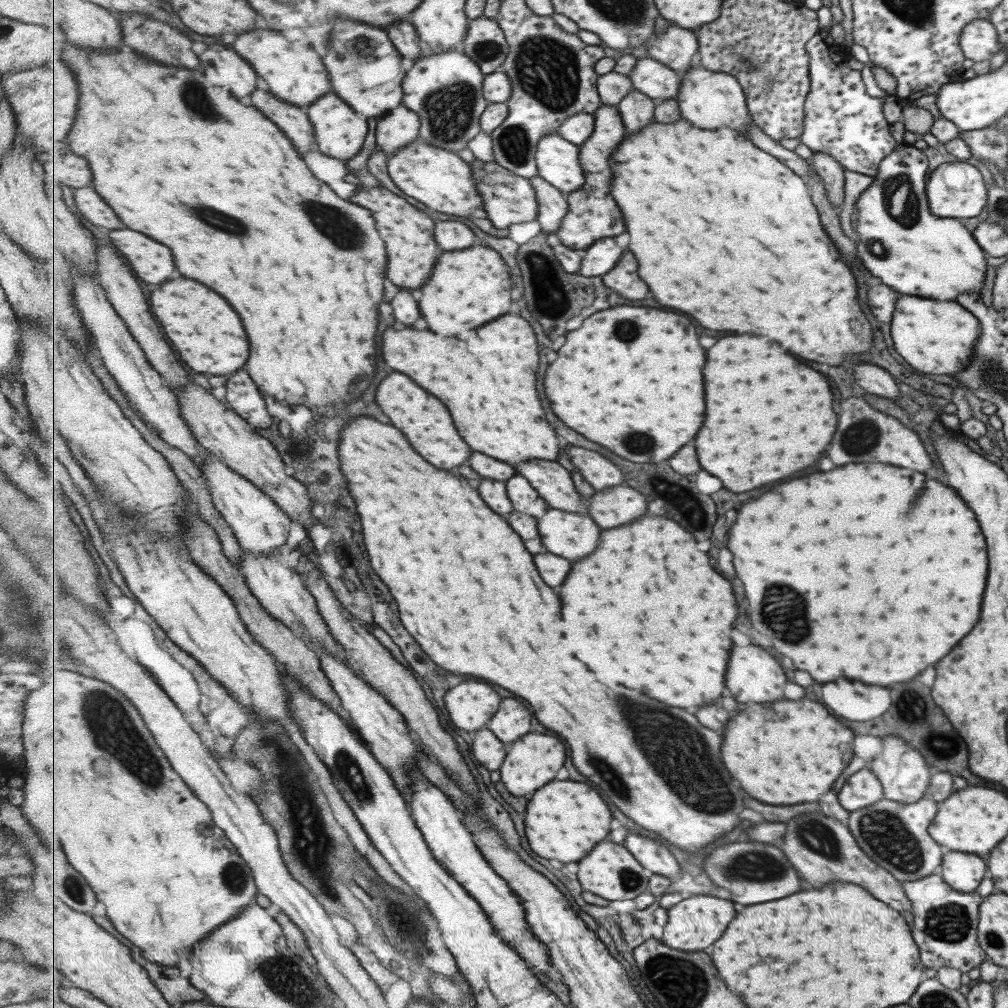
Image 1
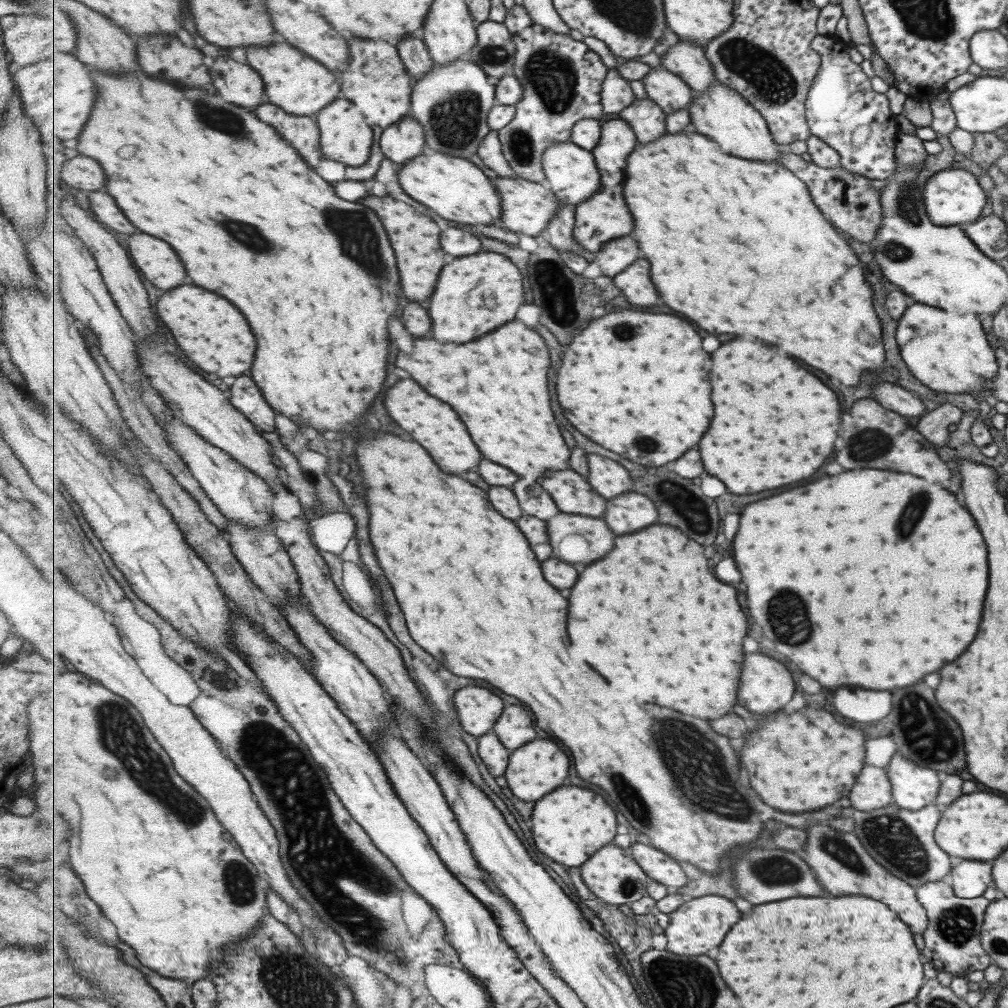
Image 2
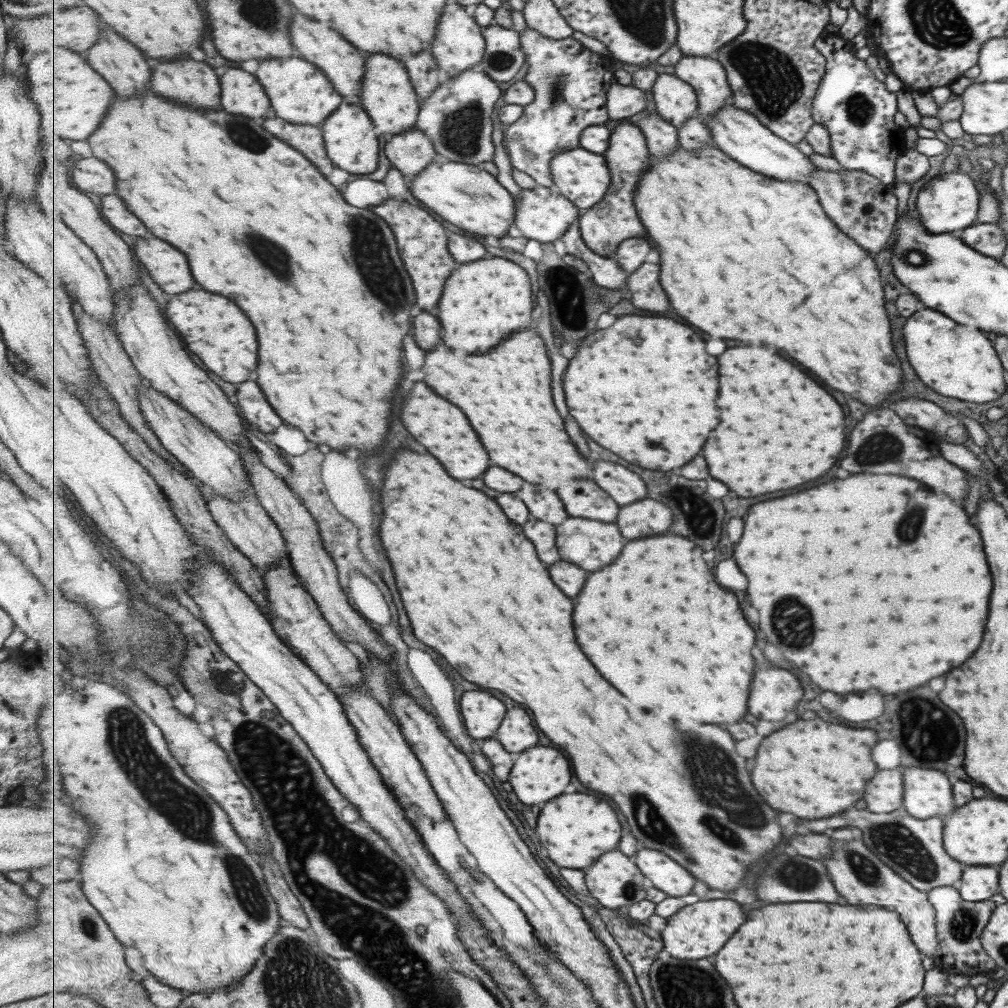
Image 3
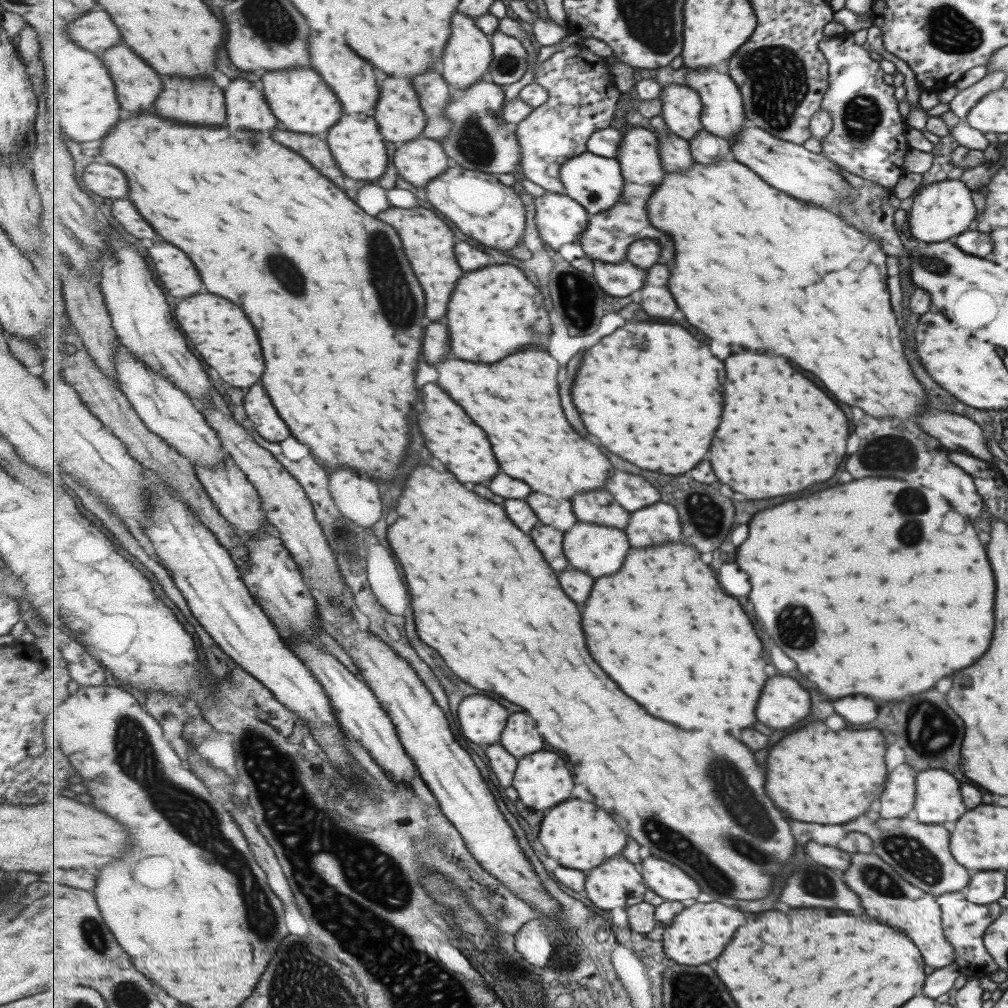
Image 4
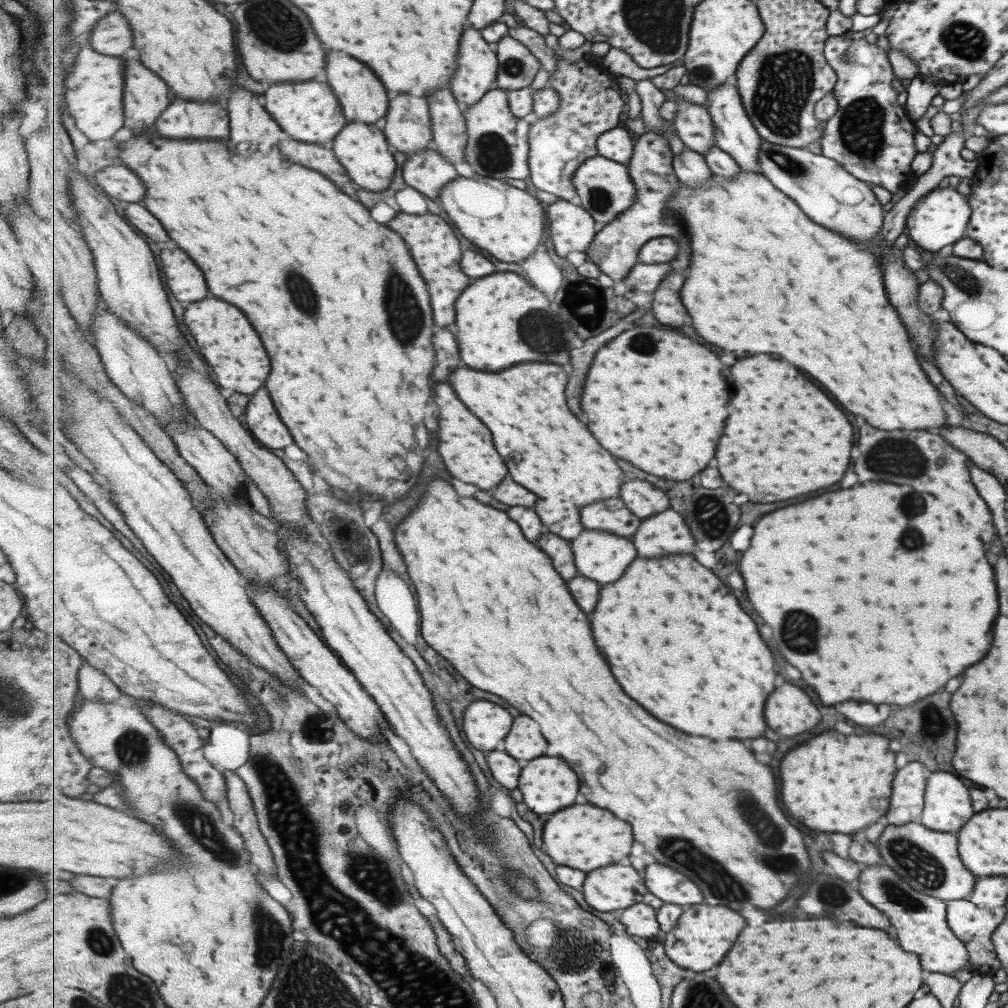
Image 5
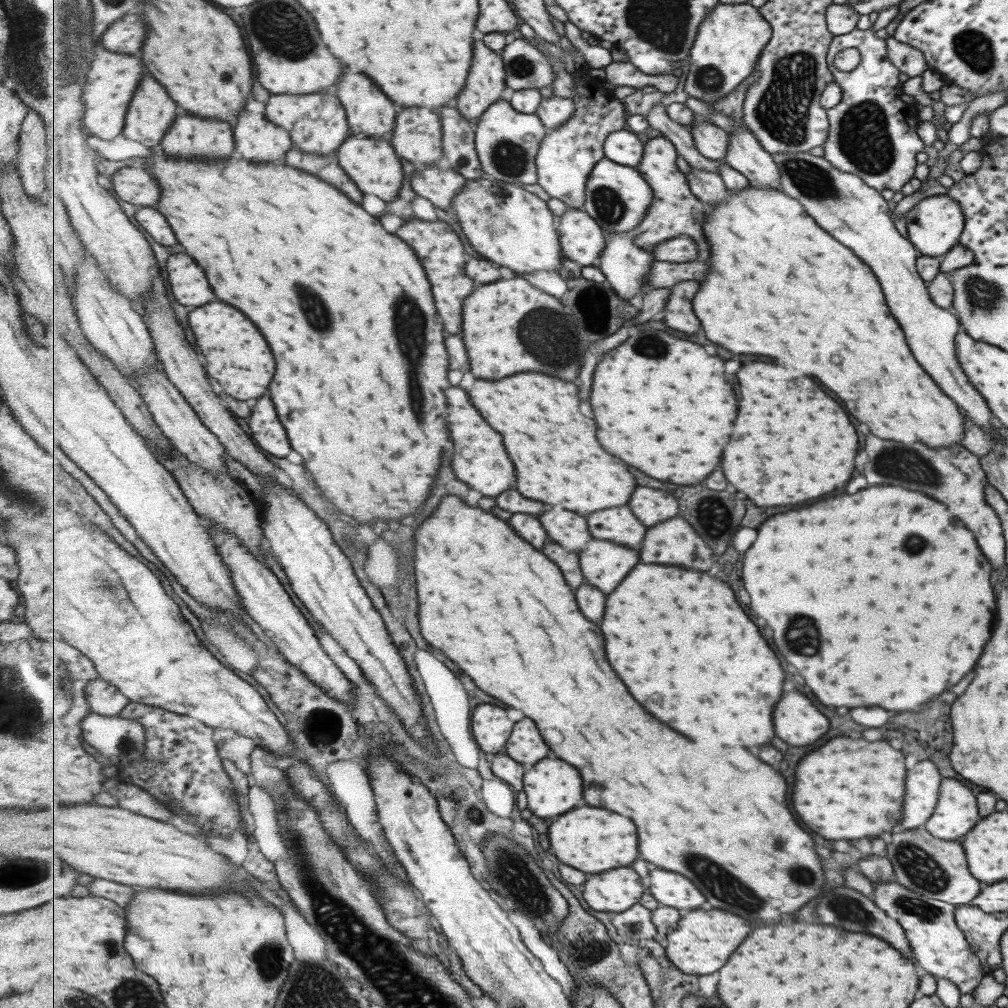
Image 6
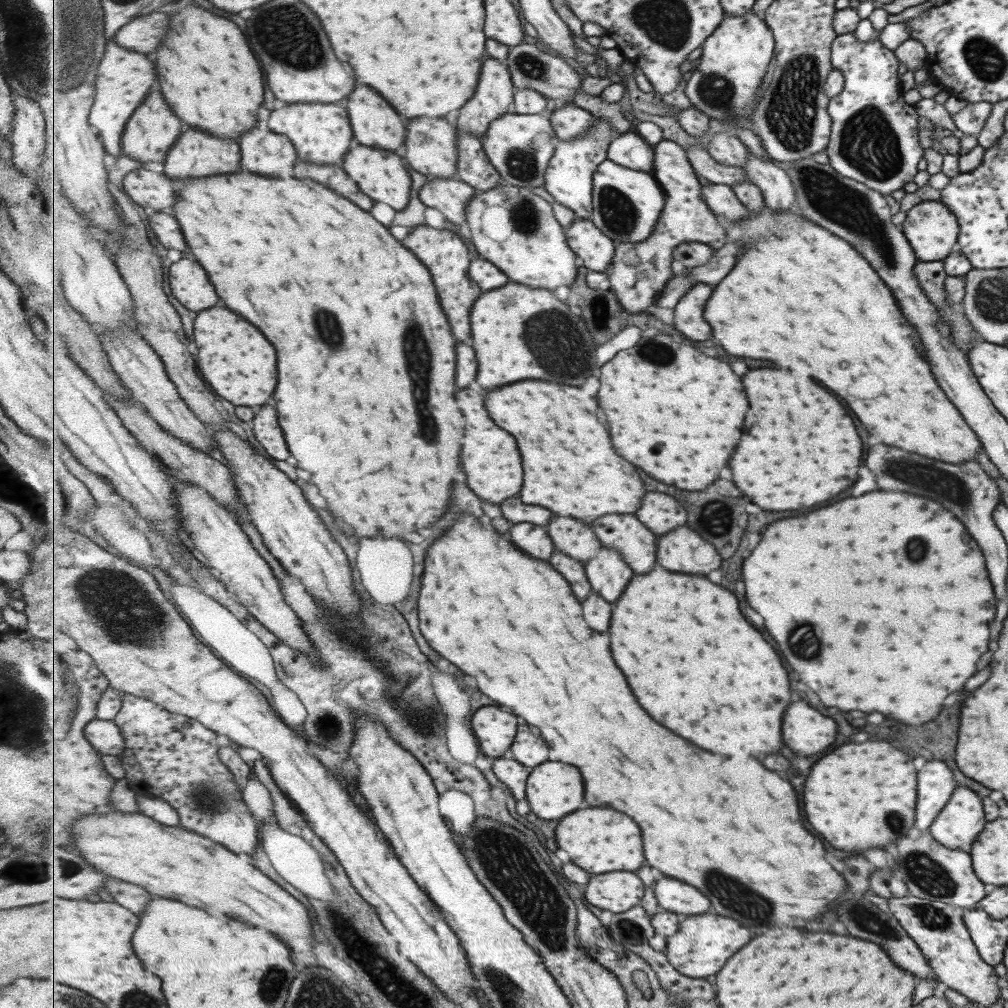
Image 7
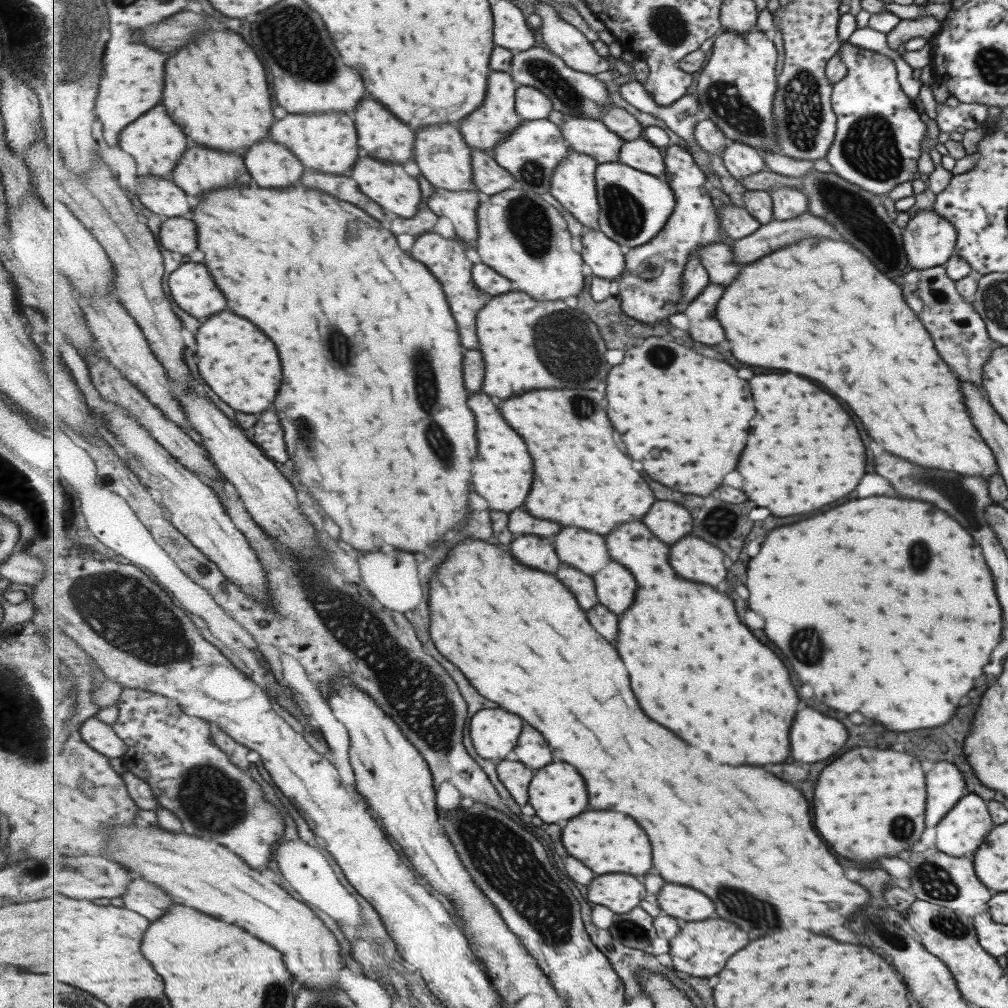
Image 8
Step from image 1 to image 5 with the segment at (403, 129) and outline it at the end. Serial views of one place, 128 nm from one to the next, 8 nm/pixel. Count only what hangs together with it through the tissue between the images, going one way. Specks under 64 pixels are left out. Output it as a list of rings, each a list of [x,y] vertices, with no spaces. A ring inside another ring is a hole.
[[[435,146],[425,152],[410,153],[409,160],[402,166],[406,183],[419,190],[433,200],[438,200],[442,190],[459,176],[452,162],[449,162],[441,152],[435,150]]]

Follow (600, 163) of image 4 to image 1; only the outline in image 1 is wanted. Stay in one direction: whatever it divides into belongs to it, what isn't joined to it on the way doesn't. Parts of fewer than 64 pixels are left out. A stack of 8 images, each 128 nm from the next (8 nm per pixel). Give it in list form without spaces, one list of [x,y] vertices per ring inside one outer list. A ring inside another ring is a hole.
[[[558,132],[542,138],[536,159],[539,175],[567,197],[586,185],[582,148]]]

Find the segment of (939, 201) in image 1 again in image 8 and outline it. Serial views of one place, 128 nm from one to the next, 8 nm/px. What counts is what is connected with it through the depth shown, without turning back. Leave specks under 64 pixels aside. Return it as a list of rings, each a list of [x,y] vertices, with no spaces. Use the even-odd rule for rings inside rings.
[[[918,210],[900,233],[907,264],[915,270],[933,268],[947,262],[954,254],[958,236],[951,222],[933,210]]]

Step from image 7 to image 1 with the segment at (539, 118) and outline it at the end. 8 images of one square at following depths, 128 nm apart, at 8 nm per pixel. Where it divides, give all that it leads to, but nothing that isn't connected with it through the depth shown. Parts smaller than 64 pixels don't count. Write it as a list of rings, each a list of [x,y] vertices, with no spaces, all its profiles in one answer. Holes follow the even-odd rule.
[[[427,48],[421,58],[408,65],[407,76],[403,78],[403,93],[405,93],[403,104],[422,118],[421,138],[442,150],[455,152],[466,150],[470,142],[482,133],[482,114],[491,103],[483,94],[485,78],[486,74],[479,63],[467,56],[460,48],[443,54],[435,54]]]

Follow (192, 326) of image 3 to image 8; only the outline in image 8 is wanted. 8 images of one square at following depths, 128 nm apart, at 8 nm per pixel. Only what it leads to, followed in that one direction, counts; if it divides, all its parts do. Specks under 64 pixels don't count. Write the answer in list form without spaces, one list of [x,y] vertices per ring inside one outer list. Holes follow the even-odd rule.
[[[223,312],[205,322],[199,330],[199,370],[207,384],[231,408],[245,414],[261,414],[275,402],[281,382],[283,366],[275,342],[263,334],[253,322],[233,312]]]

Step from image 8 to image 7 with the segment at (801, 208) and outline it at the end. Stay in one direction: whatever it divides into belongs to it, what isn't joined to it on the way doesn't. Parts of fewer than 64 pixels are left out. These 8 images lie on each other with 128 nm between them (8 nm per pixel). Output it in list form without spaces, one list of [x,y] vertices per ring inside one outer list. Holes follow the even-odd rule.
[[[749,152],[749,160],[743,166],[747,177],[763,191],[765,202],[771,210],[789,210],[797,202],[797,193],[785,168]]]

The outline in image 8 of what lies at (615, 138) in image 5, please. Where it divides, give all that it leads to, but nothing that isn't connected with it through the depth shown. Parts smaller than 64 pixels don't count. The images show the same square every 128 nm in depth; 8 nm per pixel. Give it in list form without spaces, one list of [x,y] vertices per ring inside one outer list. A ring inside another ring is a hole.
[[[645,138],[624,141],[621,150],[621,163],[627,163],[637,170],[646,171],[655,176],[666,178],[667,167],[665,167],[665,156],[661,148],[654,146],[653,143]]]

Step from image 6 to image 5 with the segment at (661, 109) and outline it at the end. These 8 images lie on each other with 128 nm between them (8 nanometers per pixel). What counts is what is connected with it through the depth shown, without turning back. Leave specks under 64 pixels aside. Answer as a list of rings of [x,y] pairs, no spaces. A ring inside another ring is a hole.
[[[650,79],[638,81],[633,87],[635,92],[639,92],[641,103],[643,103],[642,118],[647,127],[658,128],[661,132],[672,132],[677,135],[677,127],[672,121],[661,117],[659,108],[667,102],[665,94],[661,92]]]

